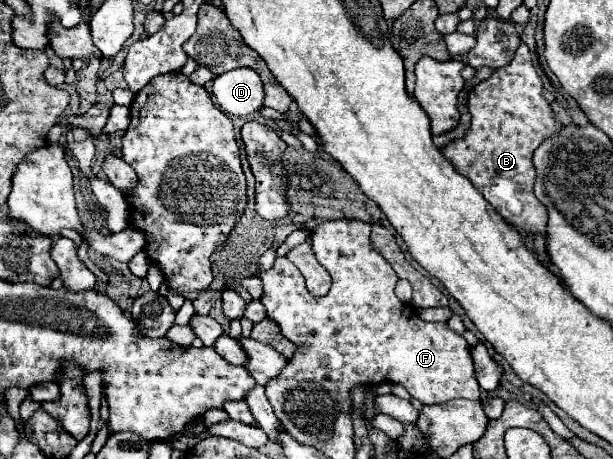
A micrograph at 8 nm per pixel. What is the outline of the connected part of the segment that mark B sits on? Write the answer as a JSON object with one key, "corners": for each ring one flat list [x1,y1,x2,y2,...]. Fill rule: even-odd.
{"corners":[[522,43,508,65,500,67,492,77,470,91,470,131,460,141,446,145,442,153,458,173,474,183,474,187,510,227,524,235,546,237,546,207,534,197,536,169,532,165,532,153,564,125,554,117,542,91,544,87,532,65,530,51]]}

